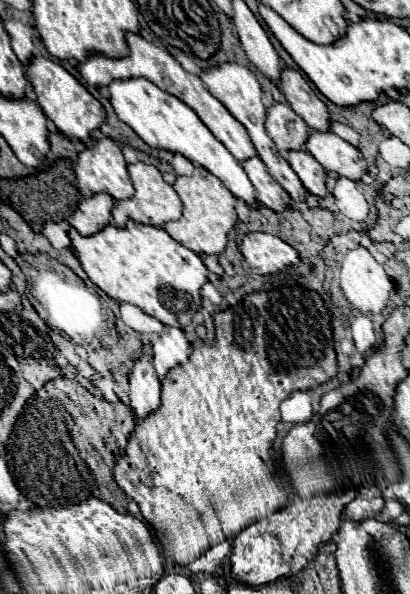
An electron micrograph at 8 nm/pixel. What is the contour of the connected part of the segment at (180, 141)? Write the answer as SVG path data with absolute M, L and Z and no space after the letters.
M127 78L127 80L113 80L109 86L109 100L115 108L119 120L135 130L135 134L153 148L163 148L169 152L179 152L191 162L201 164L213 176L221 180L221 184L231 190L237 198L245 200L251 208L255 208L255 188L247 178L243 166L235 160L235 156L209 132L209 128L199 120L199 116L179 98L159 90L147 78Z

